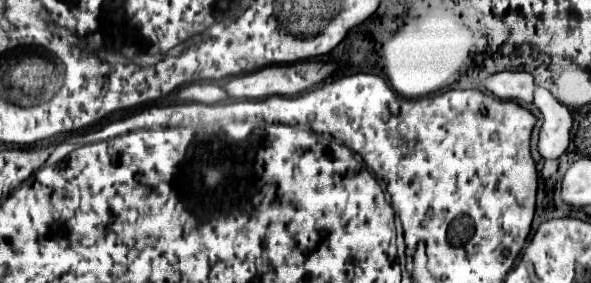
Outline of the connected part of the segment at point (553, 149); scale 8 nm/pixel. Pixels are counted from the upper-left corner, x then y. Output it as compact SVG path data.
M545 88L535 90L535 106L541 110L543 118L539 134L539 152L547 160L557 160L569 148L573 116L569 108L555 100Z

